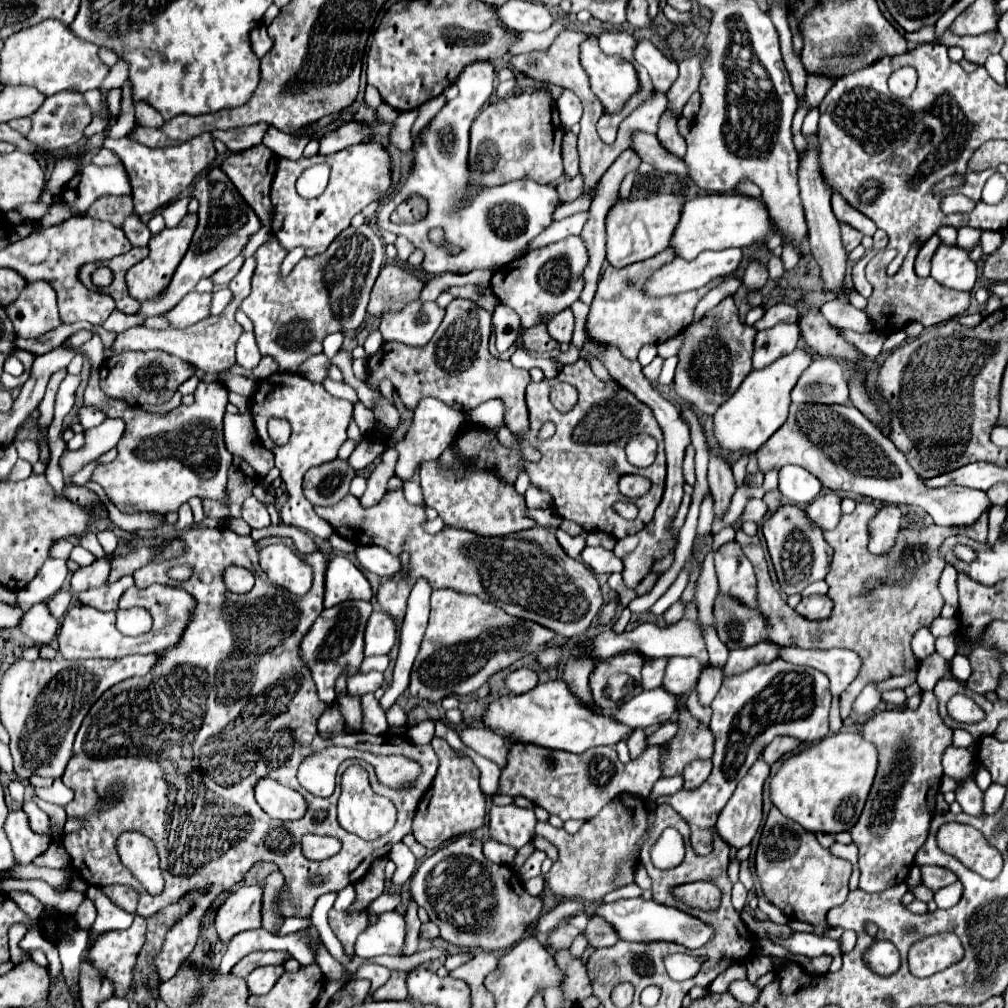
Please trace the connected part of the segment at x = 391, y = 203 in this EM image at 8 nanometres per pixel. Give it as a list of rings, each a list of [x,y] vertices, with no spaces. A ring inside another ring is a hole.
[[[491,62],[469,64],[455,82],[459,86],[459,96],[445,102],[441,112],[431,120],[431,124],[415,140],[413,152],[413,172],[407,182],[389,200],[385,200],[377,210],[377,222],[397,236],[405,236],[415,248],[425,252],[421,268],[429,274],[467,274],[477,268],[503,268],[505,264],[517,260],[527,250],[529,242],[537,238],[553,222],[553,212],[559,206],[559,194],[551,184],[537,184],[533,180],[515,180],[497,188],[481,190],[469,206],[461,204],[465,198],[467,166],[465,156],[469,152],[469,128],[495,90],[495,68]],[[411,194],[419,194],[427,200],[429,210],[423,220],[411,226],[397,226],[389,220],[391,212]],[[431,228],[445,230],[445,242],[449,246],[459,246],[461,254],[453,254],[445,248],[437,248],[429,240]]]

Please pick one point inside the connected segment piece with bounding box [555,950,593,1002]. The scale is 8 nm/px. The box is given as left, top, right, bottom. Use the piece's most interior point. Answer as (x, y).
(578, 984)

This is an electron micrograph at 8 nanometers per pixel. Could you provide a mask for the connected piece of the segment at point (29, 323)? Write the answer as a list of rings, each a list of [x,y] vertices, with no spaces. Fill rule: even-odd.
[[[47,282],[27,284],[17,302],[5,308],[21,338],[39,338],[61,324],[55,290]]]

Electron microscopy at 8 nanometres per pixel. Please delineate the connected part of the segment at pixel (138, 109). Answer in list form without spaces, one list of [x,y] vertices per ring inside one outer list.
[[[137,102],[135,106],[135,116],[137,116],[137,122],[141,126],[161,126],[165,120],[161,118],[159,112],[155,112],[151,106],[143,104],[143,102]]]

